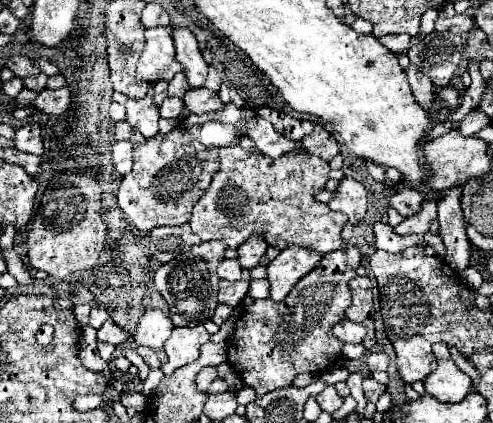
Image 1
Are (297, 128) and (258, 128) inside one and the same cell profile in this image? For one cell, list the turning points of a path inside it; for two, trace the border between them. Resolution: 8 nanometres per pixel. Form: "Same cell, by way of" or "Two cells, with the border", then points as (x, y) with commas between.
Two cells, with the border (256, 114), (272, 123), (278, 134), (283, 135), (287, 139), (301, 142)

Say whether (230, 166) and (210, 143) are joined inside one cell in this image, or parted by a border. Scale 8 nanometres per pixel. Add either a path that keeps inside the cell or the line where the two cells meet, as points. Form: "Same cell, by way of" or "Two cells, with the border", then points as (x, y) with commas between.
Two cells, with the border (193, 209), (195, 203), (209, 188), (213, 175), (220, 169), (219, 151), (223, 147), (237, 144)

